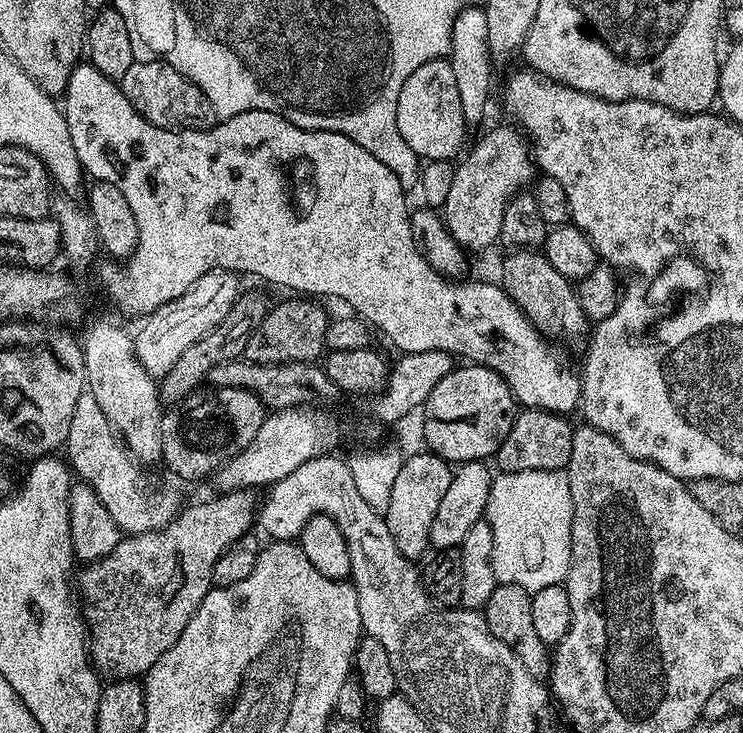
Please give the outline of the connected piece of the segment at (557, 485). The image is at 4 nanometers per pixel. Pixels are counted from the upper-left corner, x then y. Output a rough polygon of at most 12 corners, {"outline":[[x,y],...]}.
{"outline":[[567,471],[493,475],[497,584],[567,581]]}

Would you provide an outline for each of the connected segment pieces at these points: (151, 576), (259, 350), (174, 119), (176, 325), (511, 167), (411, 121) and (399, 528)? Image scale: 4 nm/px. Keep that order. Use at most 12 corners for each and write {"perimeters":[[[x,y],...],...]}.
{"perimeters":[[[243,491],[125,535],[81,567],[101,677],[178,642],[214,562],[254,524]],[[315,299],[273,303],[244,356],[306,364],[325,351],[330,314]],[[160,60],[118,83],[130,106],[171,132],[218,123],[210,98]],[[216,268],[143,317],[136,356],[162,378],[230,314],[241,277]],[[490,129],[455,165],[442,209],[472,254],[500,240],[534,180],[523,131]],[[447,59],[398,94],[398,134],[421,161],[455,161],[466,123]],[[409,455],[384,513],[408,560],[429,551],[434,513],[450,486],[449,461]]]}

